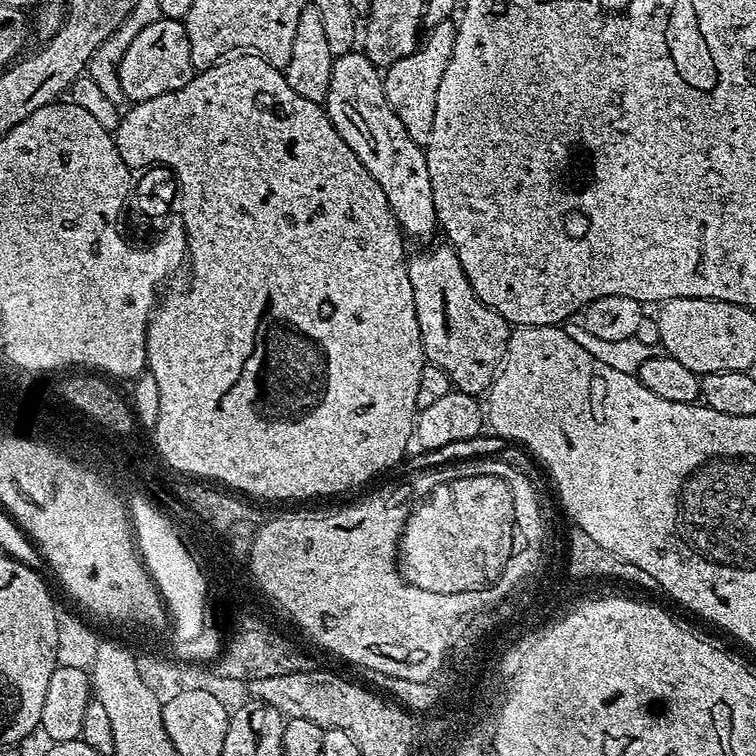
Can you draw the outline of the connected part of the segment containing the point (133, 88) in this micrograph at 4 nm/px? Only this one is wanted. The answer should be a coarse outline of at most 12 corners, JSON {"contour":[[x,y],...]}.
{"contour":[[183,20],[151,22],[118,66],[123,99],[182,90],[194,75]]}

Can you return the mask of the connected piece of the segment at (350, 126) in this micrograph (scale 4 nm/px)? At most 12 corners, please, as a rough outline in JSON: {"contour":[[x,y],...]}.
{"contour":[[363,51],[333,59],[326,111],[400,231],[438,225],[425,149]]}

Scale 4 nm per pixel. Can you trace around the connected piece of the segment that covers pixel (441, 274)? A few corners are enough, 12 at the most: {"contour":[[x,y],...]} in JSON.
{"contour":[[452,245],[408,256],[424,358],[480,398],[510,325]]}

